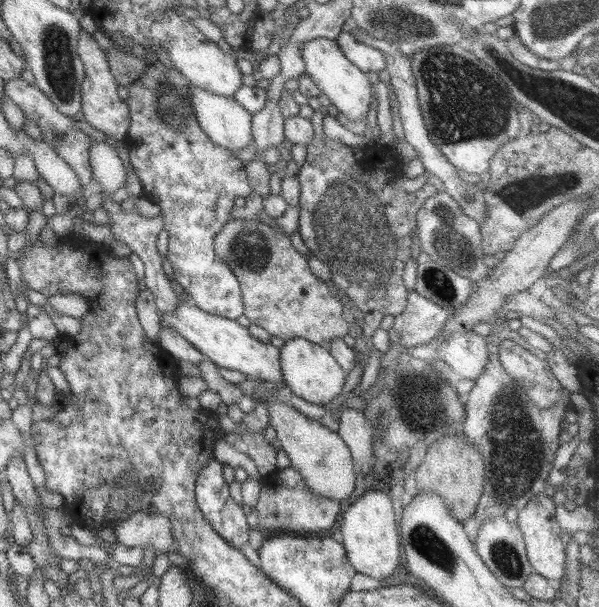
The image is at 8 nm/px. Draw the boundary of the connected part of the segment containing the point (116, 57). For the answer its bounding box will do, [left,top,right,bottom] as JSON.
[104,48,146,87]

